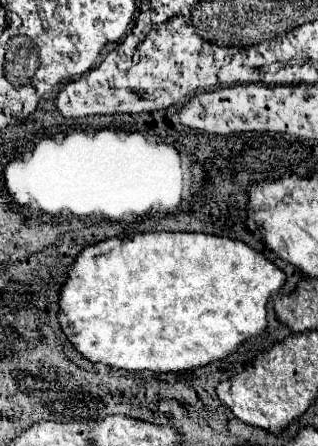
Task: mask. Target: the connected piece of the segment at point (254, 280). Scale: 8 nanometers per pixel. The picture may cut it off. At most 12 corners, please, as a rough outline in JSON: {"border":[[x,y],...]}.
{"border":[[241,240],[85,246],[59,326],[89,362],[179,372],[267,326]]}

